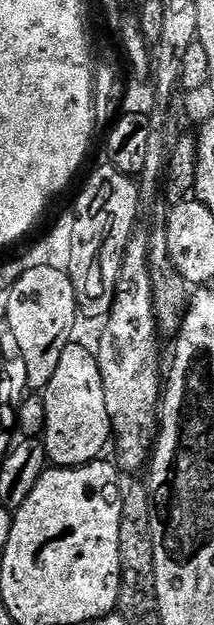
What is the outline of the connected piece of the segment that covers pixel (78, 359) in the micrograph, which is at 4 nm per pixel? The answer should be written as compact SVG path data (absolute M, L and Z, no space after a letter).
M78 341L68 343L42 396L46 421L41 443L46 447L48 460L56 467L83 467L86 463L96 462L113 439L109 409L105 405L103 374L96 352L82 347Z

